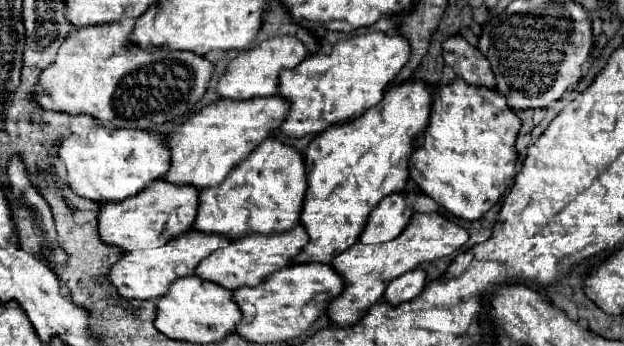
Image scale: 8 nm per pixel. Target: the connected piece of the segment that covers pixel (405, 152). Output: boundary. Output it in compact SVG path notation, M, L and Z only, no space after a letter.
M411 80L395 84L385 92L381 104L365 110L359 118L327 128L311 140L305 150L309 188L301 212L301 224L311 240L297 256L299 264L331 264L335 256L357 240L363 244L387 242L407 226L415 210L409 194L401 190L405 190L409 180L409 156L429 124L431 106L433 88L427 82Z

